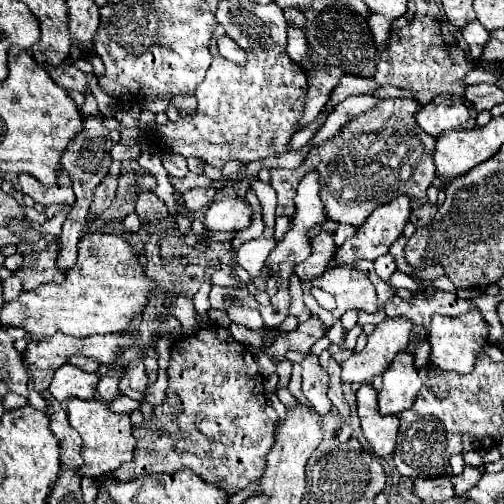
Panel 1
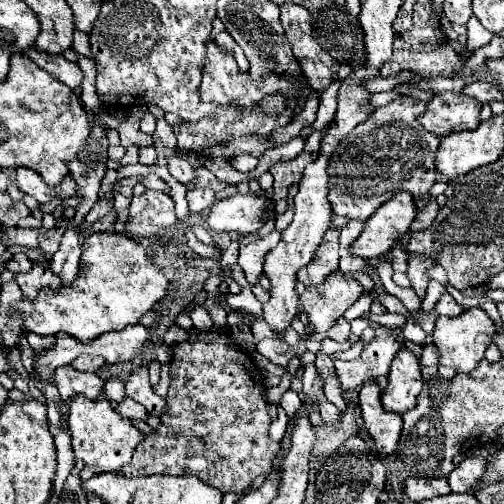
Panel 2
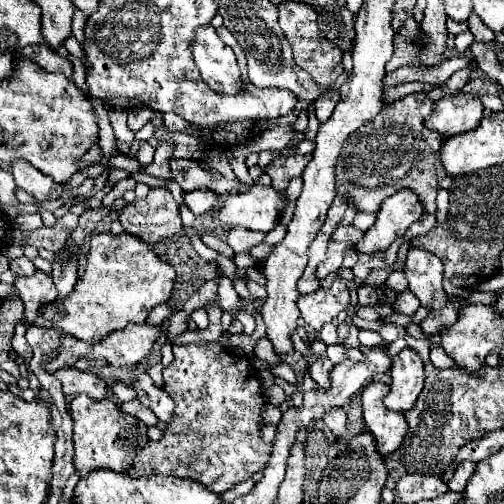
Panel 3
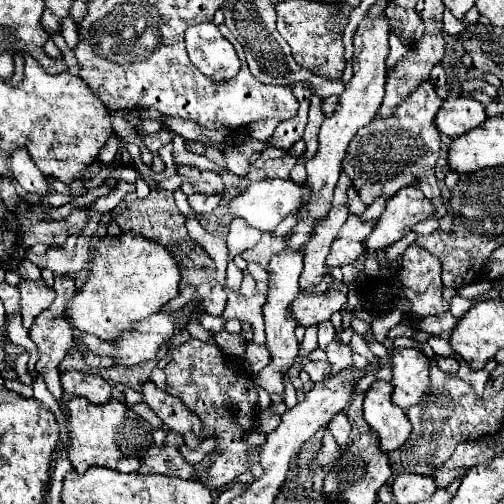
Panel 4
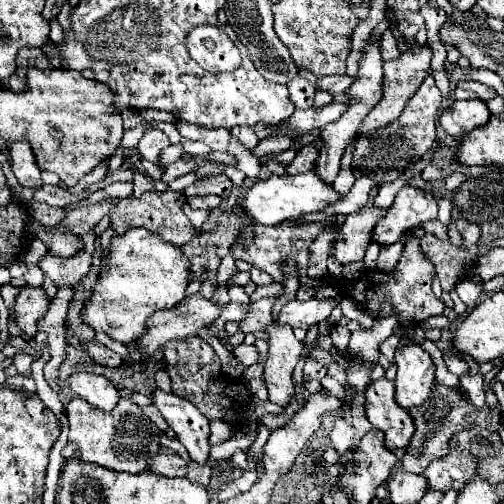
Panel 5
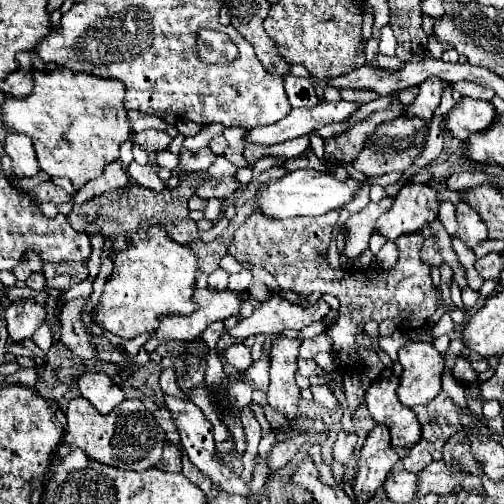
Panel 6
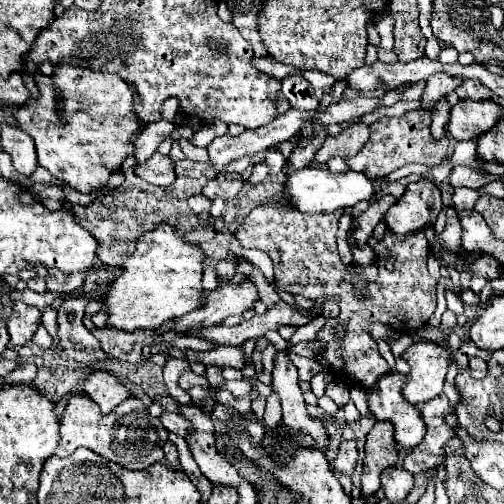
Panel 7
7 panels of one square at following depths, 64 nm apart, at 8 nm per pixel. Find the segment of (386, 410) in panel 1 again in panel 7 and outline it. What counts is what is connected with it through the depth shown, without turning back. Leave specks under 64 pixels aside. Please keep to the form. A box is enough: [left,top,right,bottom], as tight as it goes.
[402,340,452,404]

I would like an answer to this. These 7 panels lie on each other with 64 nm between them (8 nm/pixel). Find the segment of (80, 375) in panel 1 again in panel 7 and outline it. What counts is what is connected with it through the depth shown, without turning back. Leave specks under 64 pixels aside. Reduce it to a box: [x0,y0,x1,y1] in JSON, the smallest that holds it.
[84,372,132,414]

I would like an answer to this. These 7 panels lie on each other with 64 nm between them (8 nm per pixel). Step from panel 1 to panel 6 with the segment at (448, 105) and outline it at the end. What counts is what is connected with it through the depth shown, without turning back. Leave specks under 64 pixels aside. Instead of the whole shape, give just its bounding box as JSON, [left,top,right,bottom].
[444,98,496,140]

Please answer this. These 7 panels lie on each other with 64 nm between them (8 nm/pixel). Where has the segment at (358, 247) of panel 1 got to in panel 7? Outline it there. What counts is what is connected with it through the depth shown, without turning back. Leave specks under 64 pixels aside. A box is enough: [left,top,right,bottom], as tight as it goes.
[384,178,442,236]

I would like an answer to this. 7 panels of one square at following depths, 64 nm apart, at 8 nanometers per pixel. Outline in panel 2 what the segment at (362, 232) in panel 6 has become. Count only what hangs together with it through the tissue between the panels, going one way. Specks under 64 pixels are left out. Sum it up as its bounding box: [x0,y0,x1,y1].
[298,228,340,286]

